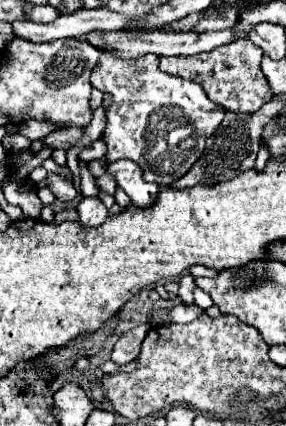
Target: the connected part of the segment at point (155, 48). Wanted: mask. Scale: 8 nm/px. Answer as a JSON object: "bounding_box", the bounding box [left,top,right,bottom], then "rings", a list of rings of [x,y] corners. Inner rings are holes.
{"bounding_box":[77,28,239,58],"rings":[[[233,28],[229,30],[219,30],[219,32],[163,32],[163,30],[147,30],[147,32],[133,32],[133,34],[125,34],[125,32],[91,32],[77,36],[77,40],[89,40],[93,46],[97,48],[107,48],[117,52],[121,58],[137,58],[141,54],[157,54],[157,56],[193,56],[193,54],[201,54],[201,52],[209,52],[215,50],[219,46],[225,46],[227,42],[239,40],[239,36],[235,34]]]}

